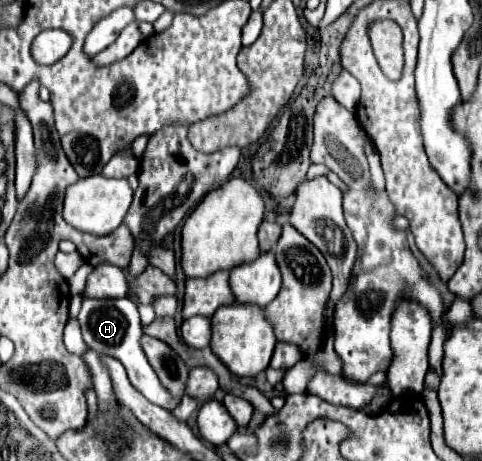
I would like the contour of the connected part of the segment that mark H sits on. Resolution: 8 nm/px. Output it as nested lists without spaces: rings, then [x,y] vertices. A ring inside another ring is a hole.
[[[128,297],[122,299],[122,303],[116,301],[96,301],[96,299],[84,299],[80,315],[78,315],[80,327],[82,327],[82,339],[86,341],[86,345],[94,351],[98,351],[100,355],[108,355],[118,359],[124,367],[126,373],[130,377],[130,383],[148,399],[154,401],[154,405],[160,405],[168,411],[176,409],[180,399],[176,399],[158,379],[158,375],[154,373],[154,369],[150,367],[150,363],[146,361],[146,355],[142,355],[142,347],[138,345],[140,337],[142,337],[142,325],[140,325],[140,315],[138,309],[134,305],[134,301],[130,301]]]

